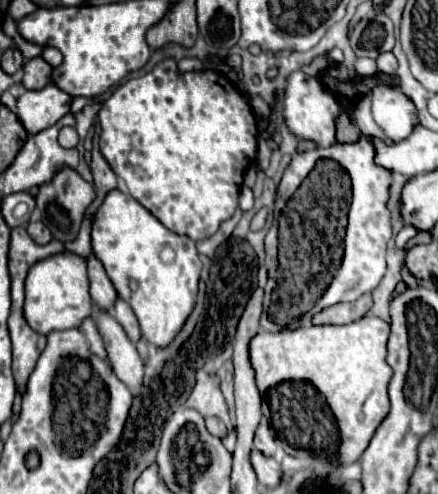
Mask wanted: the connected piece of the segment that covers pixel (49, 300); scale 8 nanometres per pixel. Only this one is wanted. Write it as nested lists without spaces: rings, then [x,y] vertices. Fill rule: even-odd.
[[[72,252],[56,254],[34,264],[26,278],[26,302],[24,320],[28,326],[40,334],[50,334],[52,330],[78,328],[84,318],[92,314],[92,298],[88,292],[86,260]]]

